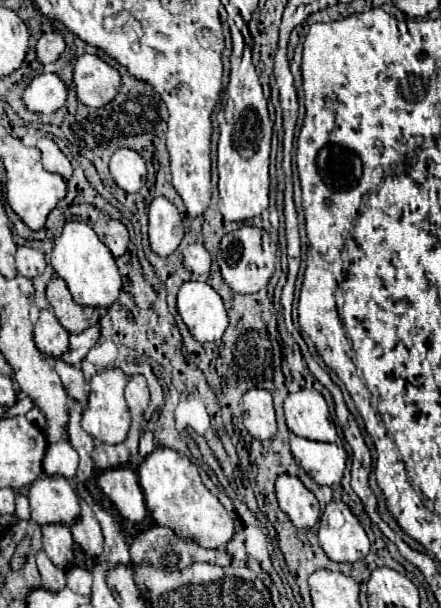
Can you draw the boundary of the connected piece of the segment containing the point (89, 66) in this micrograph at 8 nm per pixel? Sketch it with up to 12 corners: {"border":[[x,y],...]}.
{"border":[[89,53],[77,59],[79,101],[103,107],[121,87],[119,71]]}

